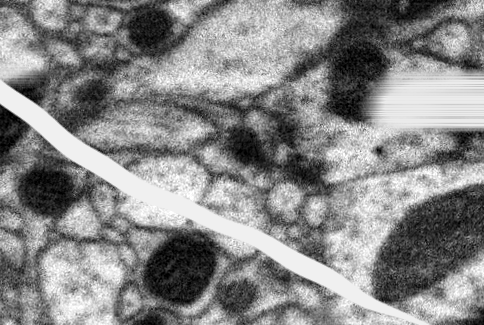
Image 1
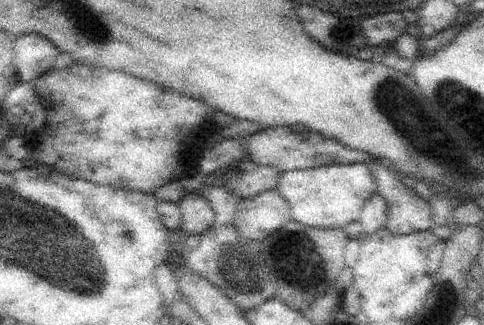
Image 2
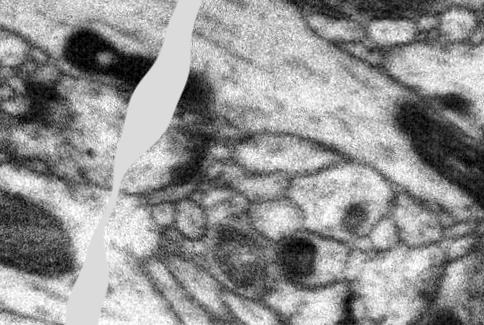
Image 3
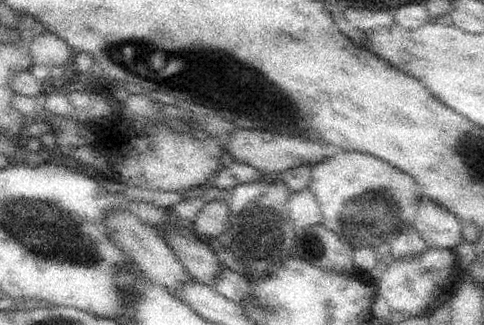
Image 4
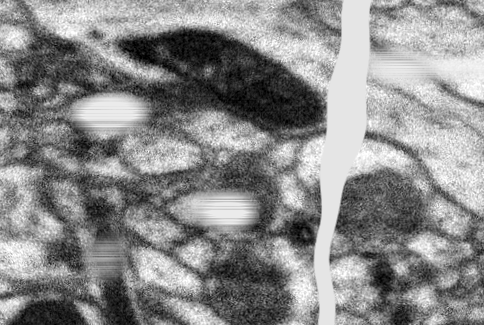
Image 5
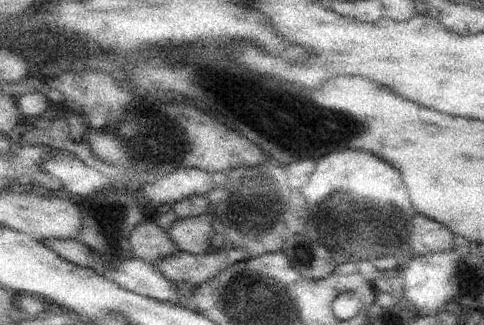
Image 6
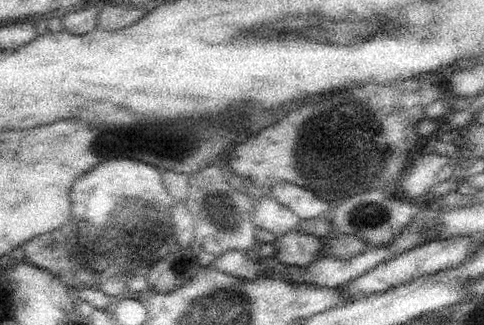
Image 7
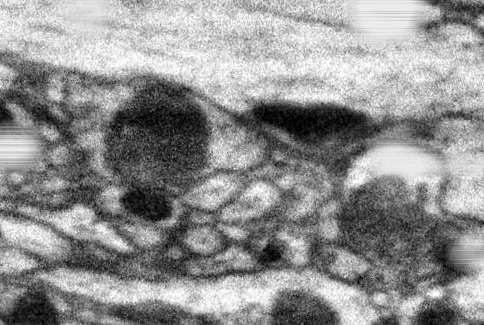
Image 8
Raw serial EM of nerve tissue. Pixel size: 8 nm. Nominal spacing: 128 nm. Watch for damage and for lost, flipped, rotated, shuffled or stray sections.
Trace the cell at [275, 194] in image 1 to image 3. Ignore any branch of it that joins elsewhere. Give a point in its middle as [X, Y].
[191, 220]

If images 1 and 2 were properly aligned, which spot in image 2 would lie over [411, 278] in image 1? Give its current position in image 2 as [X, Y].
[73, 281]

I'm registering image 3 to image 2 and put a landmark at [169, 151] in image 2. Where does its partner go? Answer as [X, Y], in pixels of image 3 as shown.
[175, 153]

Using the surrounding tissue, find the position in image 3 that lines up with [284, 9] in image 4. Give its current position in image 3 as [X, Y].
[260, 13]

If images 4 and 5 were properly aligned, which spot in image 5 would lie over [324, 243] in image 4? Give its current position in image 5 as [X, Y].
[310, 226]

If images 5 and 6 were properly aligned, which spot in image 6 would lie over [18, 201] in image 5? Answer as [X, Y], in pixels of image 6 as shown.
[27, 227]

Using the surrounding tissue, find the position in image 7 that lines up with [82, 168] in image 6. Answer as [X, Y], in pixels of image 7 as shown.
[398, 180]

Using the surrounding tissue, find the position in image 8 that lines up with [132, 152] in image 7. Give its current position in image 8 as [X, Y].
[377, 140]

